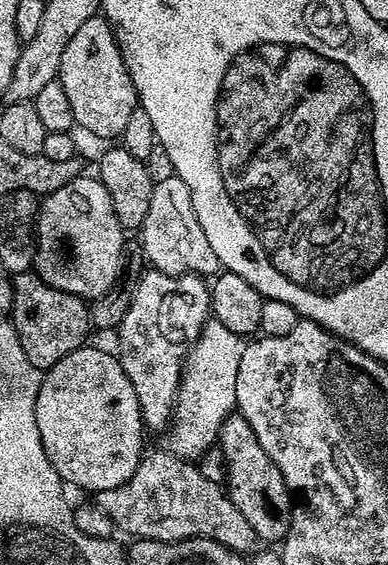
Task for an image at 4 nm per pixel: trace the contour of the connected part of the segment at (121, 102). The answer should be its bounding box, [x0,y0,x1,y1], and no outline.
[57,16,139,139]

